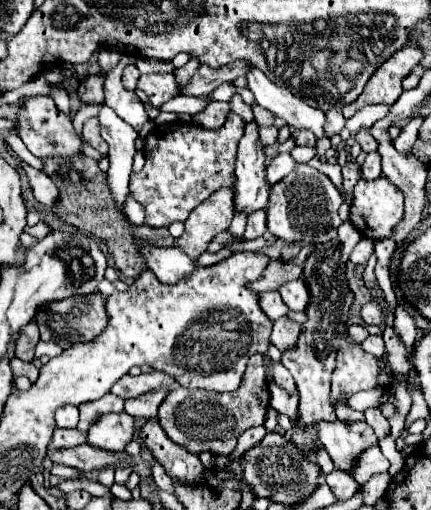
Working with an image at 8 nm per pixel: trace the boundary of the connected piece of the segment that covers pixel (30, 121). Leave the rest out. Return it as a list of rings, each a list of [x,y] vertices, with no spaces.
[[[27,98],[25,100],[25,110],[17,114],[17,134],[25,142],[25,146],[39,158],[71,158],[81,154],[81,140],[73,130],[71,118],[65,116],[63,112],[57,110],[55,102],[51,98]]]

